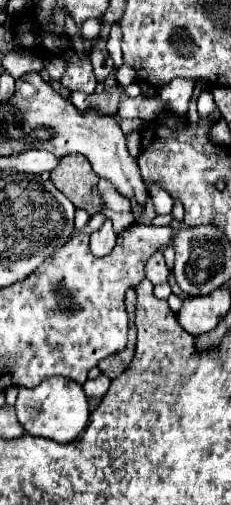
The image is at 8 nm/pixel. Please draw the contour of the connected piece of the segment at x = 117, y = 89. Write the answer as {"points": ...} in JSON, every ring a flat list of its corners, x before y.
{"points":[[114,84,110,90,102,90,100,94,92,92,70,92,68,100,80,106,80,112,86,112,88,108,94,108,98,112,104,112,106,116,116,116,118,108,120,108,120,94,126,94,130,98,140,96,140,88,136,84,130,86,122,86,122,84]]}

